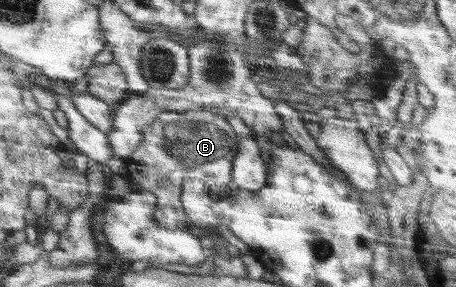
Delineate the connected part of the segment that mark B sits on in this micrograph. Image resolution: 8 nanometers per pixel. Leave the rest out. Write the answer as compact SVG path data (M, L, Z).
M213 109L160 112L154 122L142 128L142 140L131 156L124 159L125 169L120 176L136 187L136 193L149 191L157 197L155 222L158 227L190 231L188 224L192 222L185 216L180 201L184 179L203 179L212 194L221 186L228 188L238 140L240 137L227 118Z

